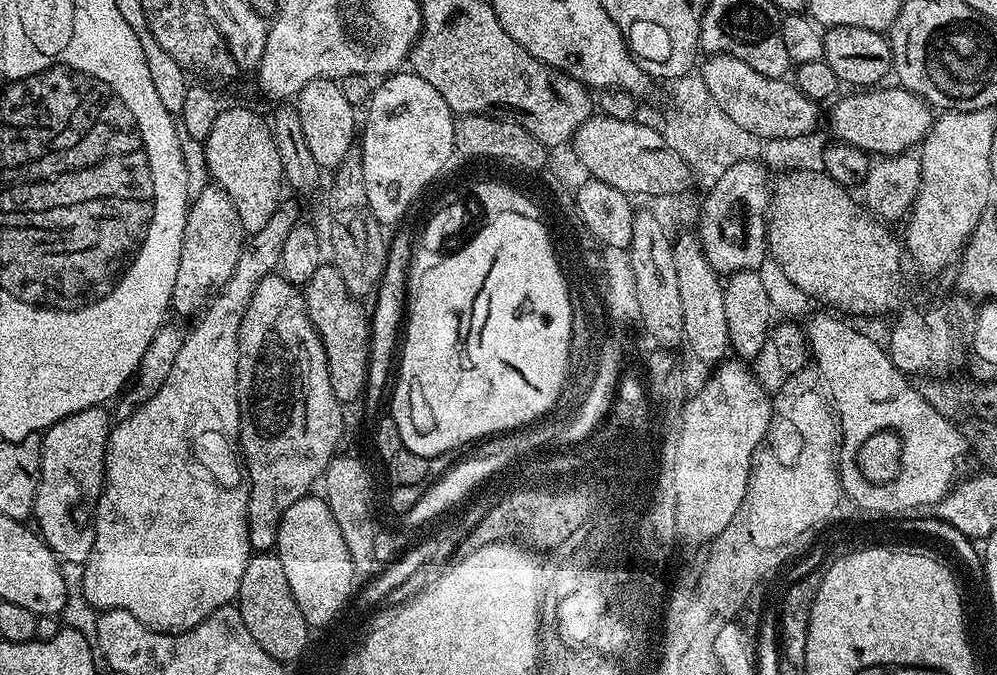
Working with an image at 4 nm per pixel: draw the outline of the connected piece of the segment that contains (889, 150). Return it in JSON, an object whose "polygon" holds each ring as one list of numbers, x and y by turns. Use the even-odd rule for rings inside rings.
{"polygon":[[880,86,875,90,856,90,853,96,841,95,831,105,832,113,829,116,827,113,826,124,828,120,837,141,852,144,869,154,877,152,875,155,880,158,907,153,923,141,932,127,933,109,910,90,899,86,884,87,888,86]]}

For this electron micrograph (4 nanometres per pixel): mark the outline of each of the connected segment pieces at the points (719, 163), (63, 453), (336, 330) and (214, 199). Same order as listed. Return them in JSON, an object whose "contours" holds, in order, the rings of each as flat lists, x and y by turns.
{"contours":[[[699,74,680,76,671,81,670,88,672,97,658,121,660,133,664,135,666,146,677,152,697,177,705,176,705,181,715,180,726,170,730,170,734,162,763,157,767,148,772,151,771,163,776,163,780,170,795,170,824,163,826,144,825,141,816,140,815,135,798,137,796,140,767,141,742,130,725,111,718,108]],[[104,406,78,410,78,414,70,414,47,428,40,440,40,481,32,516,38,520,40,535,50,550,65,565,83,565,94,546,96,503,104,488,108,433,114,427,107,411]],[[325,262,314,270,314,278,303,285,304,305,316,333,320,335,326,350,326,366,330,374,330,390,334,390,341,405,358,401,365,395,368,384,369,317,360,309,361,301,346,288,342,275,331,262]],[[209,186,198,198,191,200,186,230,182,234,182,258,178,262,178,274,174,277,171,311,188,316,223,288,234,274,234,266,238,266,245,243,246,233,238,218,238,210,234,210,234,202,230,202,230,194,226,194,226,190]]]}

